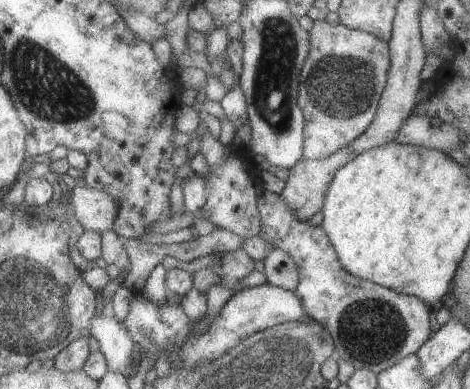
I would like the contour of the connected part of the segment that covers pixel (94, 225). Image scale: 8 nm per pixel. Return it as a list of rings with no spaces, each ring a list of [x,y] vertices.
[[[90,185],[77,186],[71,194],[76,217],[86,231],[99,231],[105,234],[115,229],[120,202],[113,195]]]

